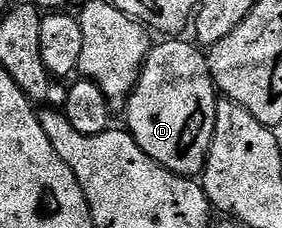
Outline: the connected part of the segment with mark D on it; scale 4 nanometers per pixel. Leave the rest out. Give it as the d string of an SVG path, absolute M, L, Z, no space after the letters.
M165 39L162 45L154 44L149 50L141 77L129 96L129 103L123 116L129 120L128 132L163 167L167 167L180 177L196 178L204 170L205 160L213 142L215 131L215 115L219 94L217 86L213 84L213 76L209 70L209 58L196 44L188 45L181 39Z

